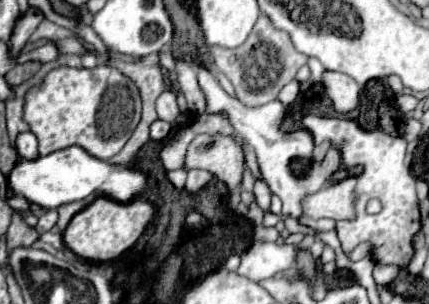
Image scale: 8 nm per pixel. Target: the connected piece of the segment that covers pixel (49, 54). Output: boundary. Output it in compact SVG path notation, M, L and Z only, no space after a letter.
M45 44L29 54L21 54L19 56L19 62L27 62L27 60L41 60L41 62L51 62L51 60L57 60L59 58L59 50L53 46L53 44Z

